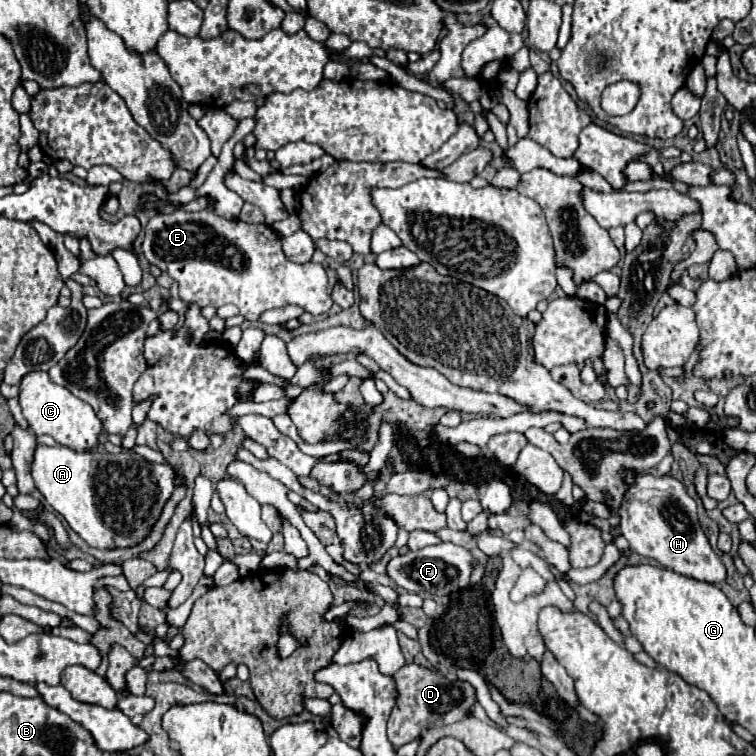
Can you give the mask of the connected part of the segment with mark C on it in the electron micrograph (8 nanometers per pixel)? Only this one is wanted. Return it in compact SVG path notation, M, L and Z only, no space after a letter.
M30 372L20 382L20 406L24 412L24 418L28 420L30 430L36 436L48 434L58 444L68 446L76 452L90 452L100 448L100 434L104 432L104 422L96 416L92 406L88 406L84 400L76 398L68 388L50 382L46 372Z

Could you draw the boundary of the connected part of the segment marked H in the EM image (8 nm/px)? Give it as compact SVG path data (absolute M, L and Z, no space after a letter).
M626 472L626 482L634 486L626 492L618 516L622 536L630 542L630 548L634 552L654 558L662 568L674 570L700 582L714 584L726 580L726 568L714 554L708 538L698 524L696 502L688 496L686 488L676 478L650 474L634 478L634 472Z

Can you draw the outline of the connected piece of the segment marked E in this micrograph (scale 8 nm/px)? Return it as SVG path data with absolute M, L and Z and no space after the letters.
M174 210L172 214L156 214L148 222L148 232L142 242L142 252L146 260L166 272L170 278L178 282L180 300L198 304L198 306L222 306L222 304L236 304L240 314L248 322L256 322L264 310L280 308L280 306L302 306L306 312L318 316L326 314L332 306L329 293L329 283L326 270L322 264L294 264L284 256L280 246L280 238L268 224L246 224L240 220L226 220L216 216L212 210L200 212L186 212Z

